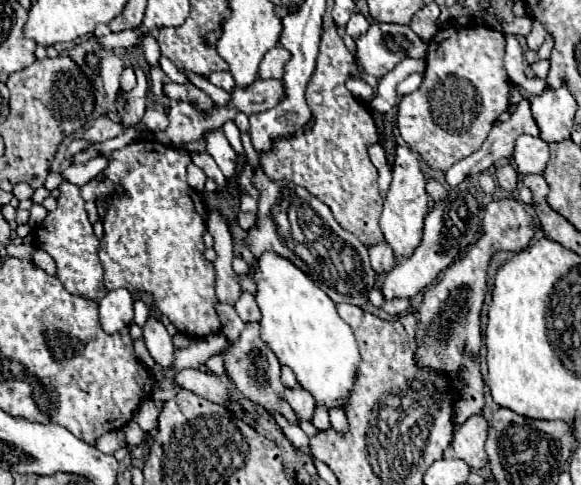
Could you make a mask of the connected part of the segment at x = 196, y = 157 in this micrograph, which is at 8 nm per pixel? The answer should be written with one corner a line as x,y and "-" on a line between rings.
191,152
191,158
193,158
193,164
199,166
207,174
207,178
213,178
219,184
217,192
221,192
223,186
225,186
225,176
219,170
219,166
215,164
215,160
207,152

